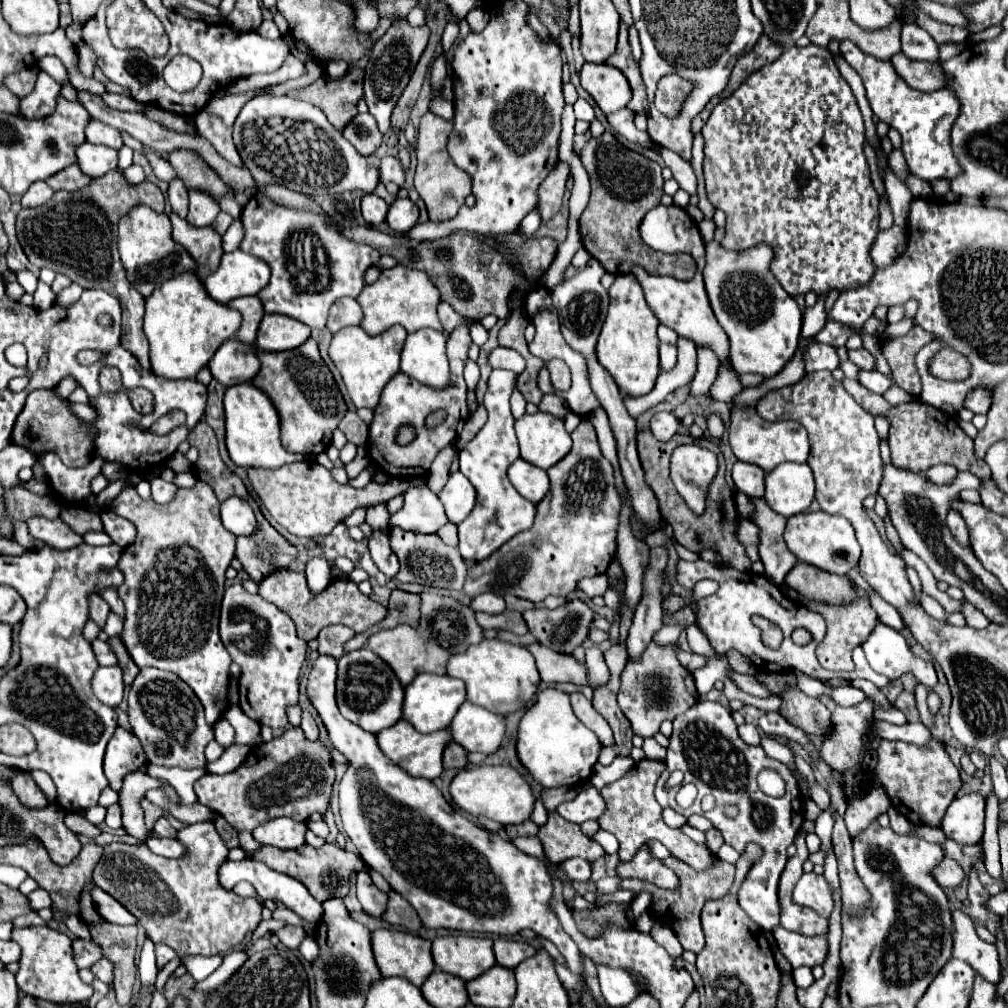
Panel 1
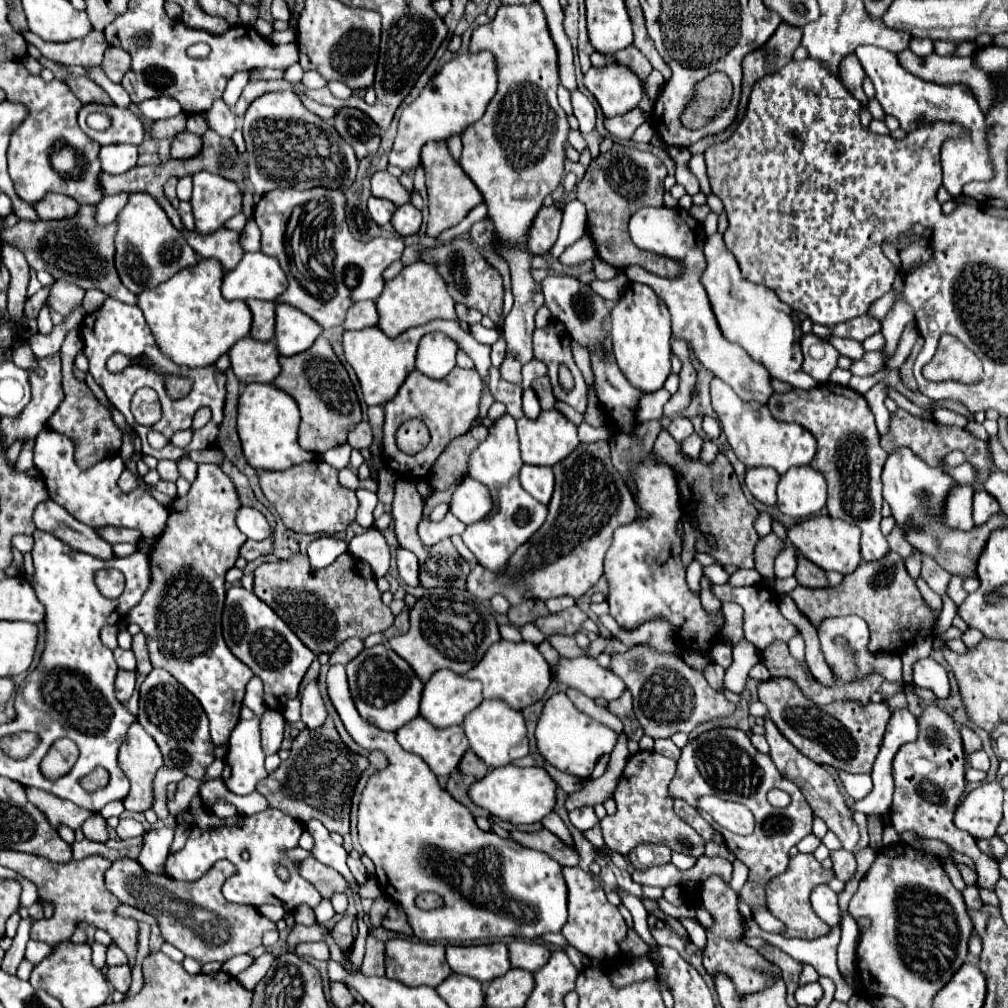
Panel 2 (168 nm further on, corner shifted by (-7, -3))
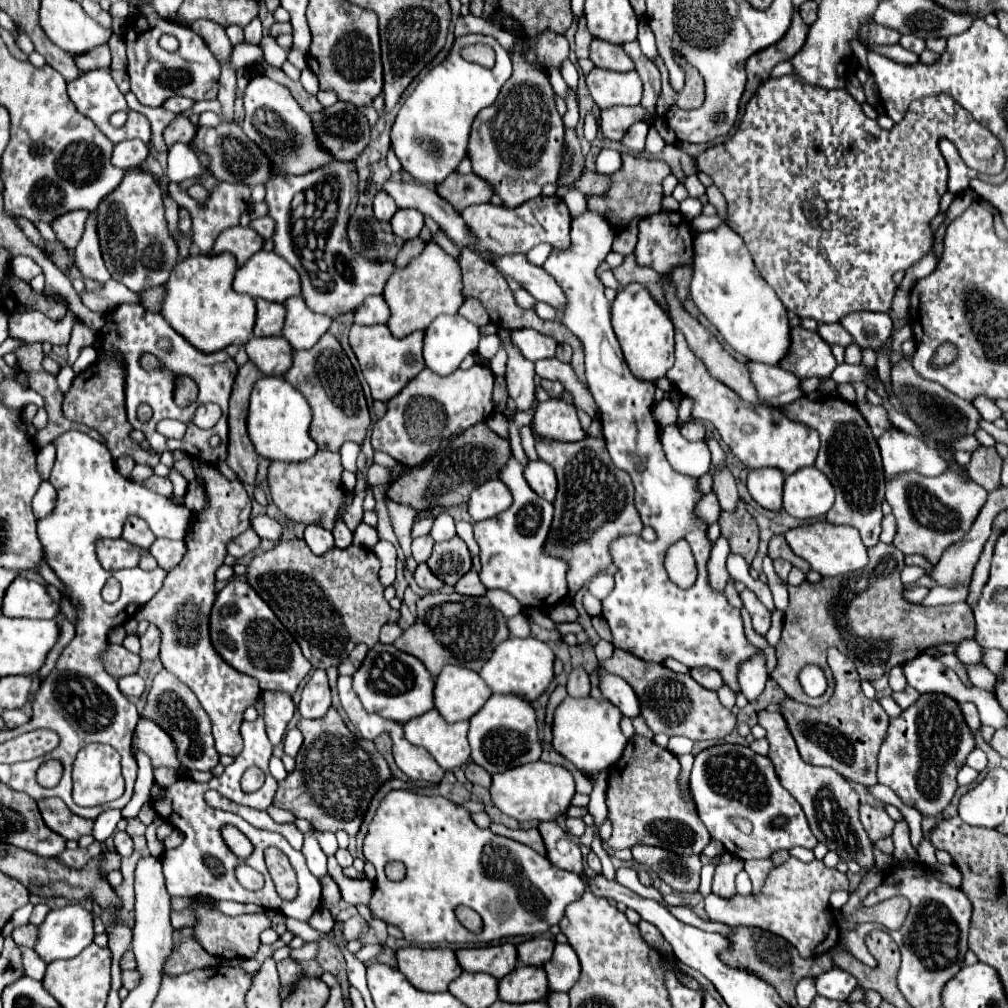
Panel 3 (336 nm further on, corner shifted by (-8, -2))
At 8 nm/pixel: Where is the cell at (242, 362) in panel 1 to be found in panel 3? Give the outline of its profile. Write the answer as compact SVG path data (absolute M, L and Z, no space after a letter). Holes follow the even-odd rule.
M254 336L248 340L246 350L250 360L262 370L262 374L282 376L292 366L294 350L284 336L270 336L270 338Z

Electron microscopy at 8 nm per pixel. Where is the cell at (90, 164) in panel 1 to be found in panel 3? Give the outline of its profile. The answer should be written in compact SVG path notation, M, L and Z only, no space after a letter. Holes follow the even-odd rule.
M126 140L126 142L116 144L114 154L112 154L112 164L122 170L136 168L146 160L148 154L150 154L148 144L144 144L142 140Z

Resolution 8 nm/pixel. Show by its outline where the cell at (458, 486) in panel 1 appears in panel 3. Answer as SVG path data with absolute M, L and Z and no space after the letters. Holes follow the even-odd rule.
M488 480L470 494L468 508L474 520L486 520L508 510L510 502L510 490L502 480Z

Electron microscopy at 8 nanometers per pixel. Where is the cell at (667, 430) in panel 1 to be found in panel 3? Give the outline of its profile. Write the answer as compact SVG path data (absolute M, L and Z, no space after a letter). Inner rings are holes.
M688 420L688 422L682 424L680 432L682 432L682 436L684 436L686 440L692 440L692 442L696 442L696 440L706 440L706 428L704 428L700 422Z

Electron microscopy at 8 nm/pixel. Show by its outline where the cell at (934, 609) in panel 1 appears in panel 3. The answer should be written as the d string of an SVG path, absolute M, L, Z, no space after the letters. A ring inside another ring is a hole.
M966 666L966 670L968 670L968 676L970 676L970 682L976 688L982 688L982 690L994 694L996 676L988 668L982 668L982 666Z

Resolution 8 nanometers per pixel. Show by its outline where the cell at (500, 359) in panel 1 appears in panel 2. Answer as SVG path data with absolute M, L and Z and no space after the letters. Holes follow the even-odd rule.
M533 359L533 361L529 361L529 363L523 365L521 373L523 373L523 387L527 389L533 379L537 379L537 377L541 377L541 375L547 373L547 367L543 363L539 363L537 359Z

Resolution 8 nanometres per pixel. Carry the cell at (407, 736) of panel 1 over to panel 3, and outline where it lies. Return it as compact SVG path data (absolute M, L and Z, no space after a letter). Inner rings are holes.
M436 708L404 724L406 738L426 748L444 770L454 770L468 762L470 746L466 740L468 722L446 722Z

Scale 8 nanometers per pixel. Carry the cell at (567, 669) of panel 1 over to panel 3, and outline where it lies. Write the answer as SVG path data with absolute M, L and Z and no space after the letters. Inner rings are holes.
M598 668L598 674L600 674L602 696L606 700L610 700L614 706L618 706L624 716L628 716L628 718L640 716L640 702L638 702L636 694L634 694L632 686L626 680L622 680L620 676L608 674L602 668Z

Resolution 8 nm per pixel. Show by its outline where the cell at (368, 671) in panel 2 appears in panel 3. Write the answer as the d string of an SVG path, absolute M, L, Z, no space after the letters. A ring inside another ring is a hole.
M378 644L370 648L364 664L352 678L354 690L368 712L376 712L400 724L406 724L414 716L422 716L434 708L434 676L430 676L416 656L410 656L392 644Z

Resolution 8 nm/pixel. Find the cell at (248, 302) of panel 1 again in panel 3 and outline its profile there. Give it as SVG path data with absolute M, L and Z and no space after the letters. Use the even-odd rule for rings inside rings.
M258 298L256 310L258 312L256 312L254 334L256 336L280 336L282 326L284 326L284 318L286 318L284 304L276 304L276 302L268 302L268 300Z

